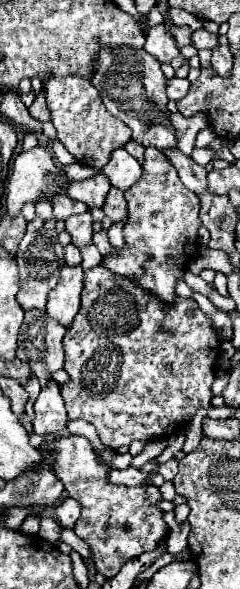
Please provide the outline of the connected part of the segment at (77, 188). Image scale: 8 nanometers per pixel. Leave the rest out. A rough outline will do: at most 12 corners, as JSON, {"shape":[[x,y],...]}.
{"shape":[[100,172],[94,178],[70,182],[66,194],[100,208],[110,182]]}

